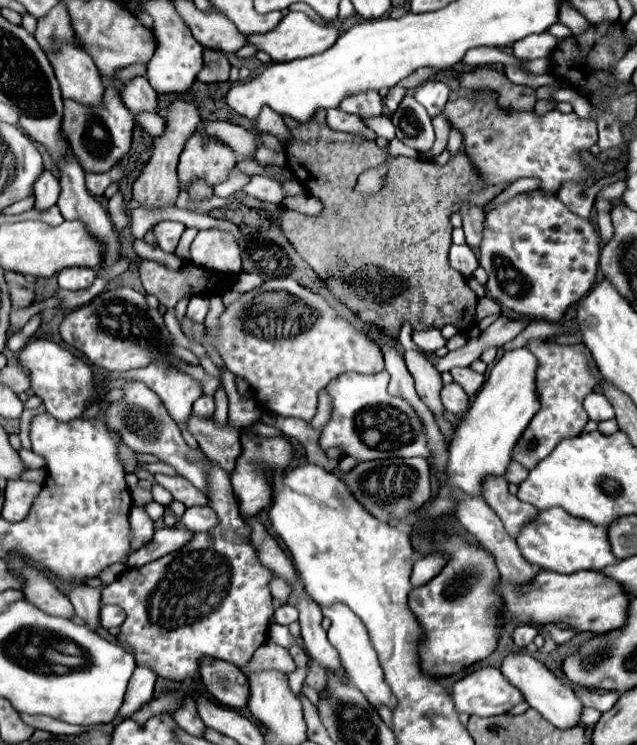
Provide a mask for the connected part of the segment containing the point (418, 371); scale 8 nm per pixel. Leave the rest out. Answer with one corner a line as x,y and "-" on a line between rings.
406,351
404,353
406,367
410,375
416,381
416,391
420,399
428,405
428,409
434,413
436,423
442,431
442,435
450,441
454,435
454,425
444,419
444,405
440,401
440,387
444,387
440,373
432,367
432,363
418,351

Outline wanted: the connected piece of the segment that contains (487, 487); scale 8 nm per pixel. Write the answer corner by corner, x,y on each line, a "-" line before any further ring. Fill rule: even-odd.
484,477
482,497
496,511
496,515
502,519
506,531
514,539
520,533
520,527
524,527
524,523
532,521
538,515
536,507
520,501
518,497
514,497
508,491
508,483
504,477

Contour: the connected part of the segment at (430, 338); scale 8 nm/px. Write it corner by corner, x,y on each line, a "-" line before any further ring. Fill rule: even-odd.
438,329
418,331
418,333
412,335
412,341
414,341
418,347
426,349
426,351
438,351
440,347
446,347
446,343
448,343
448,339
444,339

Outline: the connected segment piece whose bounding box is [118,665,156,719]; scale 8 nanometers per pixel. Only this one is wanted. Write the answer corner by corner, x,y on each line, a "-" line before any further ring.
138,665
136,667
136,671
134,671
130,683
128,683
128,691
126,691
124,705
118,711
118,715
122,719
128,719
128,715
134,715
144,703
148,703
152,699
154,681
156,681
154,671
150,671
144,665

